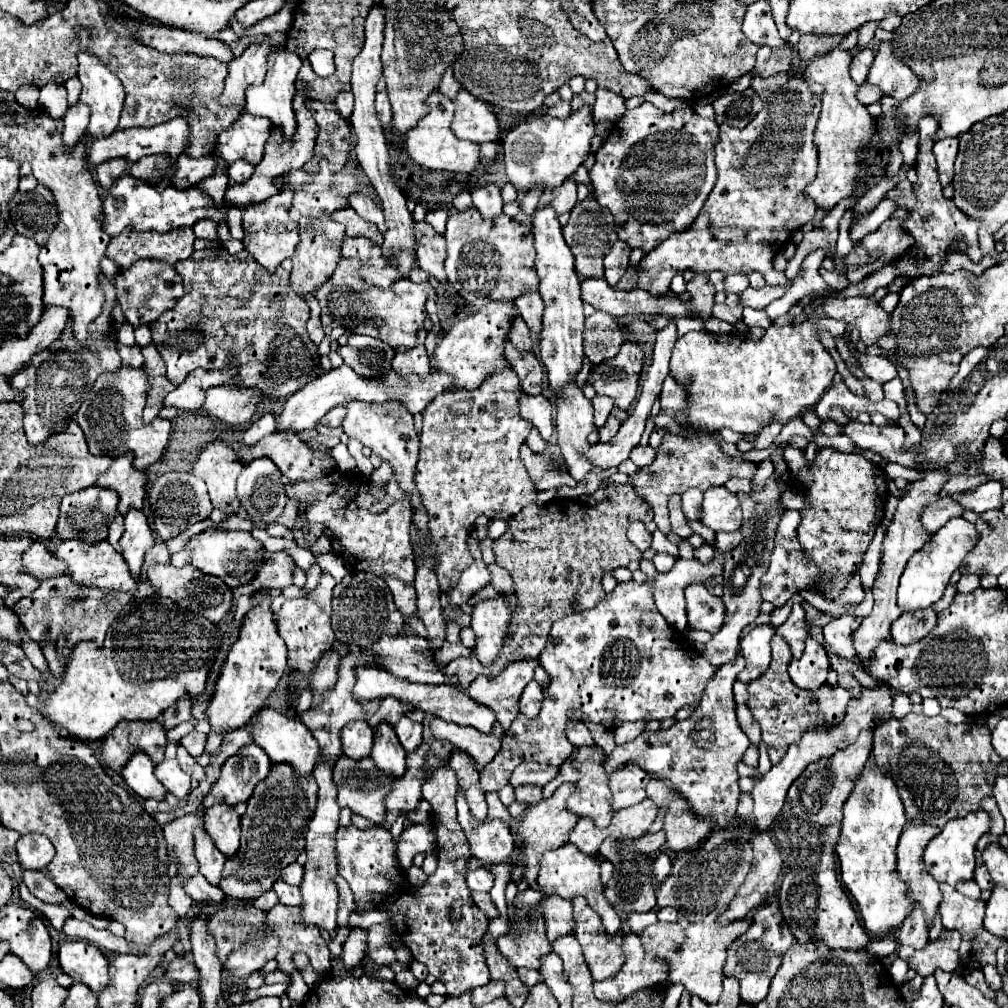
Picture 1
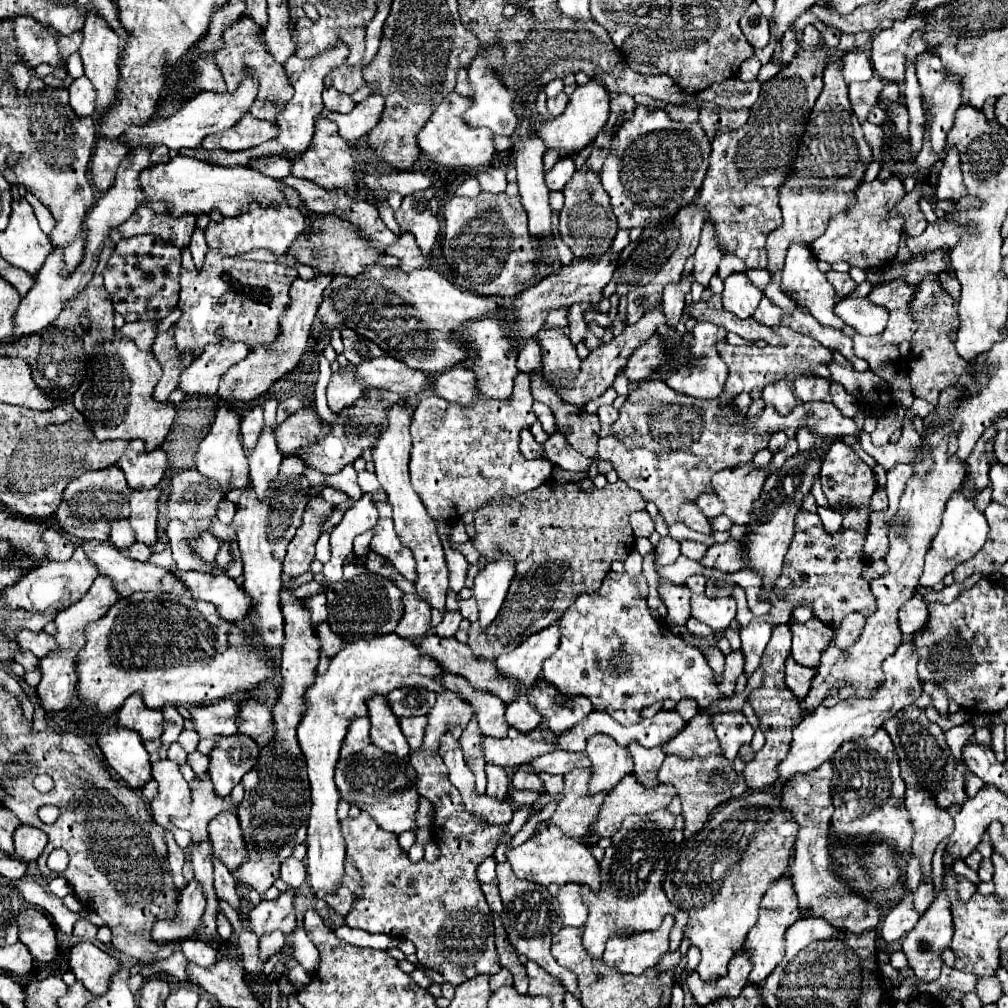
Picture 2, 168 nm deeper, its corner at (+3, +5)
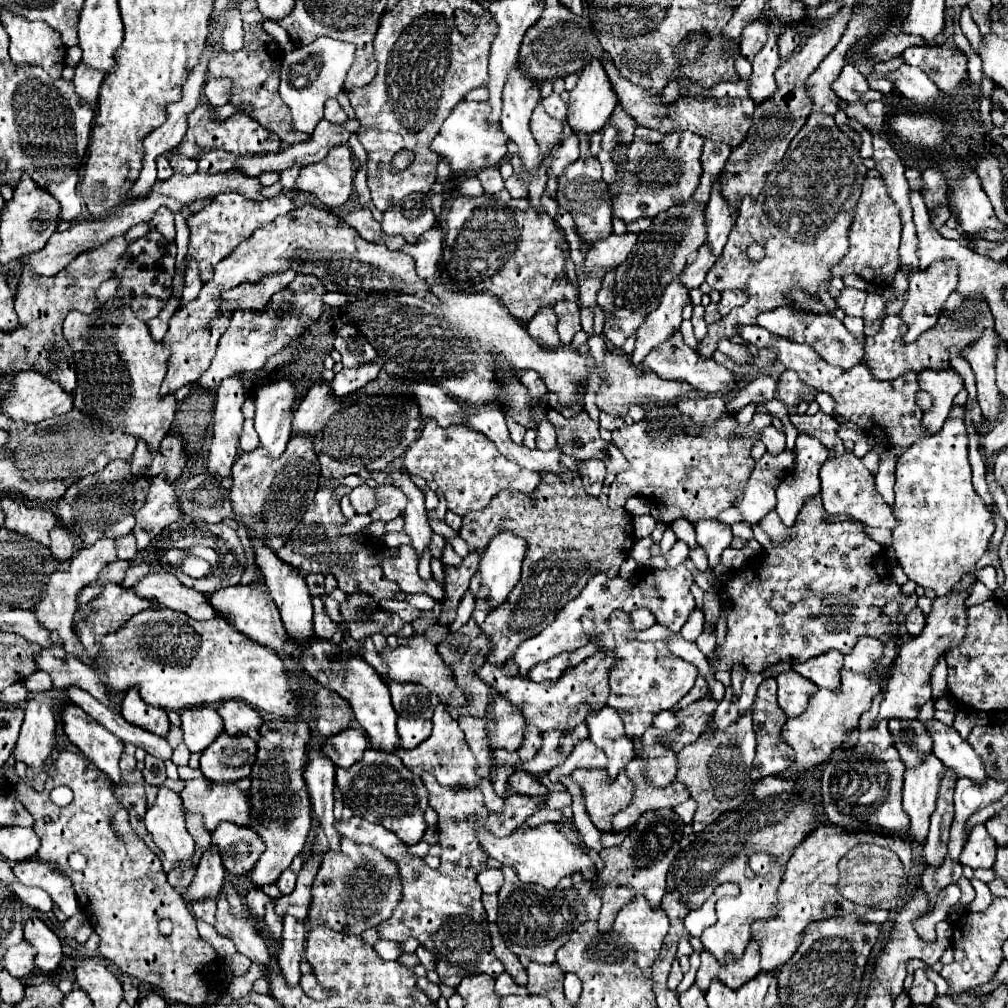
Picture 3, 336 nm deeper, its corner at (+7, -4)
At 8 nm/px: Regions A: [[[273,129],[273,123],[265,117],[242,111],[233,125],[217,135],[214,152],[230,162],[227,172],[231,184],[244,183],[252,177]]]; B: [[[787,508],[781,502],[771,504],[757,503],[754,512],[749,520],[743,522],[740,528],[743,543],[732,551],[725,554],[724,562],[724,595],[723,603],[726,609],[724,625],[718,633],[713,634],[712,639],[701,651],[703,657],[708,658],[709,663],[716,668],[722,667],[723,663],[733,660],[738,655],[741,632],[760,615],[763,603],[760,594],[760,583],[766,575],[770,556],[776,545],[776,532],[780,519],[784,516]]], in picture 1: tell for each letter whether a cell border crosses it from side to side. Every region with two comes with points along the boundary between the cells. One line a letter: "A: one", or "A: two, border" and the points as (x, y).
A: two, border (229, 161), (243, 159), (256, 164)
B: one

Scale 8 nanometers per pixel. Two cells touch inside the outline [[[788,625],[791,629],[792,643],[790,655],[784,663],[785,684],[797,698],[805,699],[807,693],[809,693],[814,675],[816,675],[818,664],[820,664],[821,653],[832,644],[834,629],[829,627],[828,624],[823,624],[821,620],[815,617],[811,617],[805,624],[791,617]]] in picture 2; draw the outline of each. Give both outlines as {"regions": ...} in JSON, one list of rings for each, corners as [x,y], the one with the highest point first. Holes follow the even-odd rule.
{"regions":[[[[791,617],[788,625],[792,635],[790,655],[794,662],[802,666],[818,667],[821,653],[832,644],[834,629],[815,617],[811,617],[805,624]]],[[[789,655],[784,663],[785,684],[797,698],[805,699],[816,671],[817,667],[802,666],[800,663],[794,662],[793,657]]]]}

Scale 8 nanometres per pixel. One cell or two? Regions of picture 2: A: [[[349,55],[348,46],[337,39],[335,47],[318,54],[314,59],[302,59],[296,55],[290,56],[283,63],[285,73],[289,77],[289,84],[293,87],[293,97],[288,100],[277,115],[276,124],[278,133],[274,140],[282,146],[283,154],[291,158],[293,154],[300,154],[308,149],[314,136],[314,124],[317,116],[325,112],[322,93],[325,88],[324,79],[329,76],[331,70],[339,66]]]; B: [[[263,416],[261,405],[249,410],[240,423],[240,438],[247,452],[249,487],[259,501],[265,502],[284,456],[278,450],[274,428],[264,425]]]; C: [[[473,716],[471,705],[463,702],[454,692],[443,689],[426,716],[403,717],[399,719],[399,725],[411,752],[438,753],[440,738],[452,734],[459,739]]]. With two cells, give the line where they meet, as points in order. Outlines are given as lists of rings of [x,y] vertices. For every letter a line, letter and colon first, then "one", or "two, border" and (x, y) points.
A: one
B: two, border (264, 425), (256, 443), (247, 452)
C: two, border (426, 716), (427, 722), (418, 750)

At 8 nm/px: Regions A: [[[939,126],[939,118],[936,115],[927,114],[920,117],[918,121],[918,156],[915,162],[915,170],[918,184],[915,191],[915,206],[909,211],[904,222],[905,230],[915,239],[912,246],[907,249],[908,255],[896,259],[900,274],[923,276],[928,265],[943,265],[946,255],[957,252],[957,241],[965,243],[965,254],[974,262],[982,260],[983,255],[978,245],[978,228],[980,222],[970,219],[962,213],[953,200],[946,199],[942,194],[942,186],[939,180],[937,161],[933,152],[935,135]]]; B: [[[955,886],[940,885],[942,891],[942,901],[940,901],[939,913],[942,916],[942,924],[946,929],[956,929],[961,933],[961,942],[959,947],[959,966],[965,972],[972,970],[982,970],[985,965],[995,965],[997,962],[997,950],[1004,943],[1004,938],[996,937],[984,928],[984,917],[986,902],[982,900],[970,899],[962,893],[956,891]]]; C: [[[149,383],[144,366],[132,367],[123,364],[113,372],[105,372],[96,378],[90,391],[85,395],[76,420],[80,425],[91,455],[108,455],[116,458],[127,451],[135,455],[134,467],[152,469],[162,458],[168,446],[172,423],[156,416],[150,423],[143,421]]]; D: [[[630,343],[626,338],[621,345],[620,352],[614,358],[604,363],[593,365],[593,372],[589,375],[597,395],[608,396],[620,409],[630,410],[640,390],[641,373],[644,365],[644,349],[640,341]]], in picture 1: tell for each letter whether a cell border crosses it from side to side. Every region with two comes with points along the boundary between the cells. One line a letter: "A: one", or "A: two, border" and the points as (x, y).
A: one
B: one
C: one
D: one

